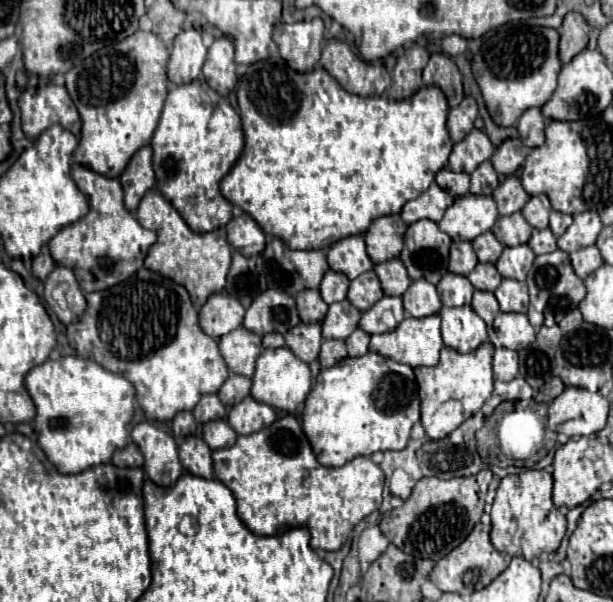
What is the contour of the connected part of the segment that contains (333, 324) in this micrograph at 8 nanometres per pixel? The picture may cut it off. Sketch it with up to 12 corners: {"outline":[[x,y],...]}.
{"outline":[[350,301],[332,303],[324,339],[346,339],[362,313]]}

